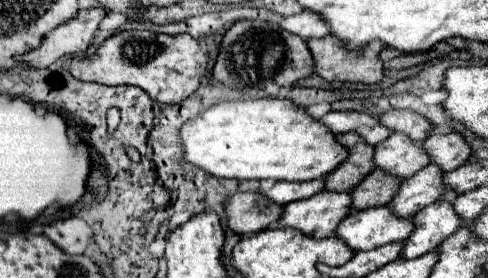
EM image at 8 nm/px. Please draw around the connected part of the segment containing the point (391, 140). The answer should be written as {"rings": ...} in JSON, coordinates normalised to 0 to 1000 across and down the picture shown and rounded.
{"rings":[[[809,475],[789,511],[768,525],[764,590],[768,604],[781,604],[789,626],[830,647],[859,619],[867,597],[875,597],[879,568],[871,561],[863,518],[850,518],[834,489]]]}

